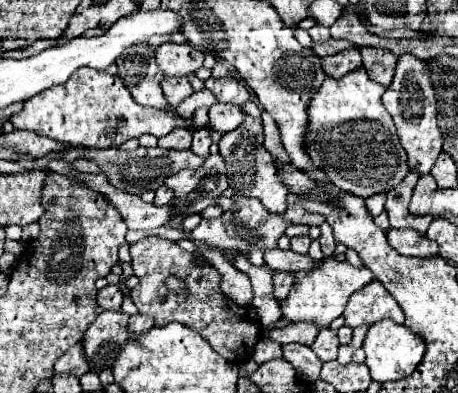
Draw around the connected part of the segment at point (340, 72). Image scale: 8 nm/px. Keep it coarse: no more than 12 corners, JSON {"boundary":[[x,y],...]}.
{"boundary":[[359,49],[321,59],[329,77],[343,77],[361,67]]}

